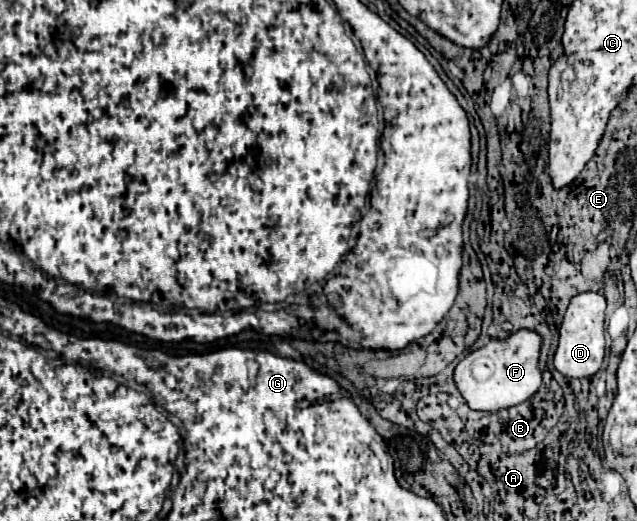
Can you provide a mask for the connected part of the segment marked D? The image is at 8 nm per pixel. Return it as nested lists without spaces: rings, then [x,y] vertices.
[[[578,293],[572,297],[564,321],[560,325],[560,339],[554,353],[554,367],[566,377],[594,375],[604,361],[604,313],[606,299],[600,293]]]

